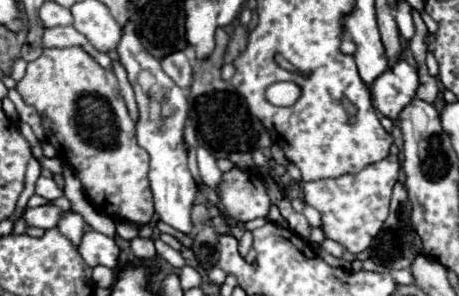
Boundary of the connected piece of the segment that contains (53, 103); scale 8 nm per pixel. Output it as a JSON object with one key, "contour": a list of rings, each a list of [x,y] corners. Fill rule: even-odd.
{"contour":[[[81,47],[45,49],[39,59],[27,65],[27,73],[17,83],[17,91],[27,103],[31,103],[39,111],[45,139],[57,147],[57,157],[61,159],[61,163],[65,163],[77,173],[83,191],[87,199],[95,205],[95,209],[103,211],[105,215],[117,221],[127,219],[133,223],[149,223],[153,219],[155,207],[147,179],[149,155],[137,145],[135,123],[129,117],[129,111],[119,91],[119,83],[111,71],[103,69]]]}

